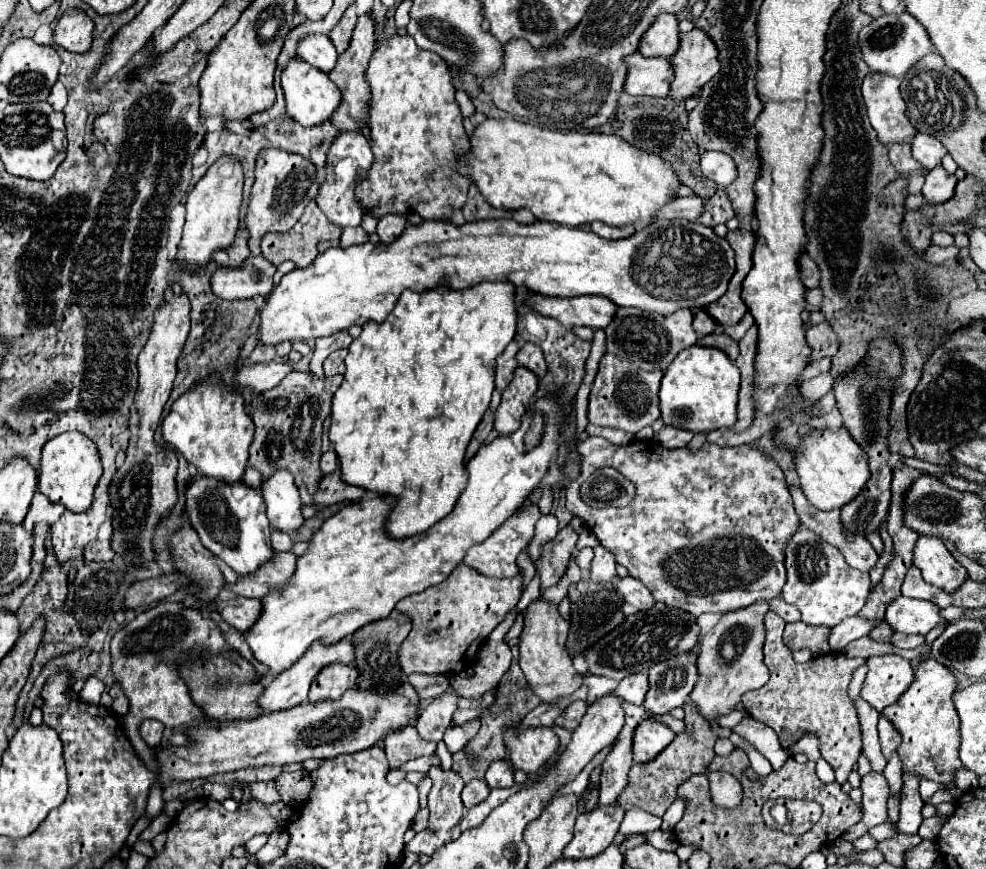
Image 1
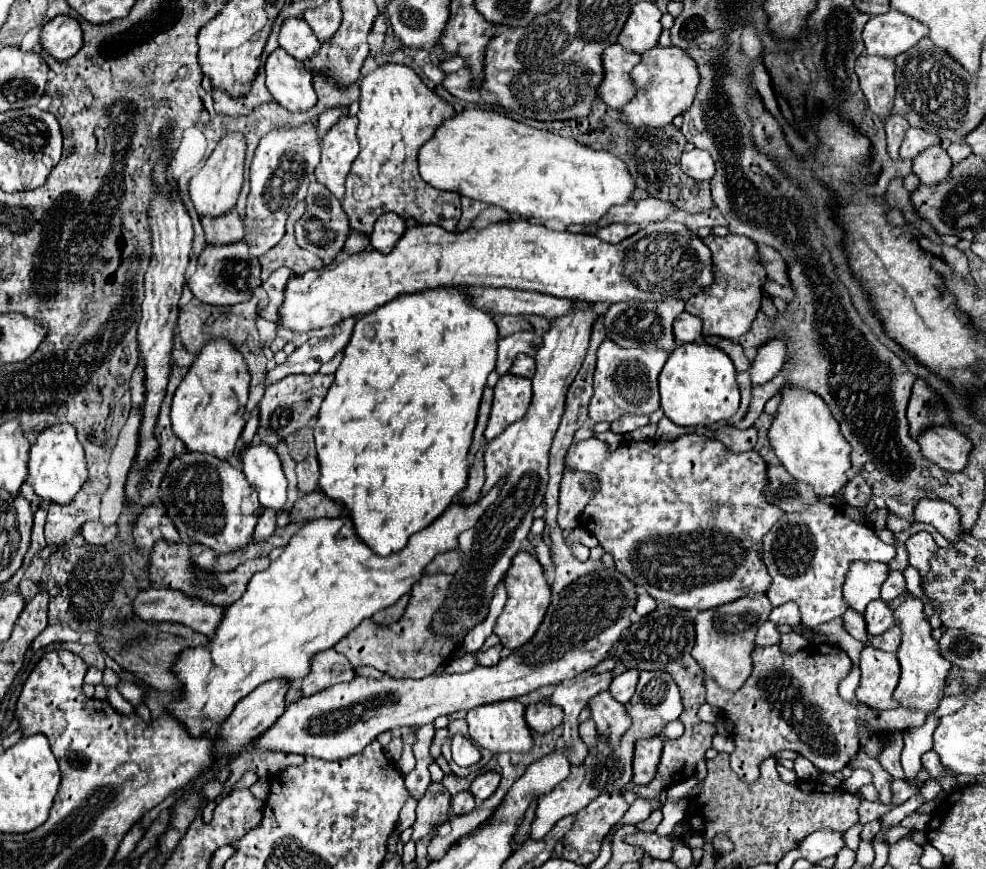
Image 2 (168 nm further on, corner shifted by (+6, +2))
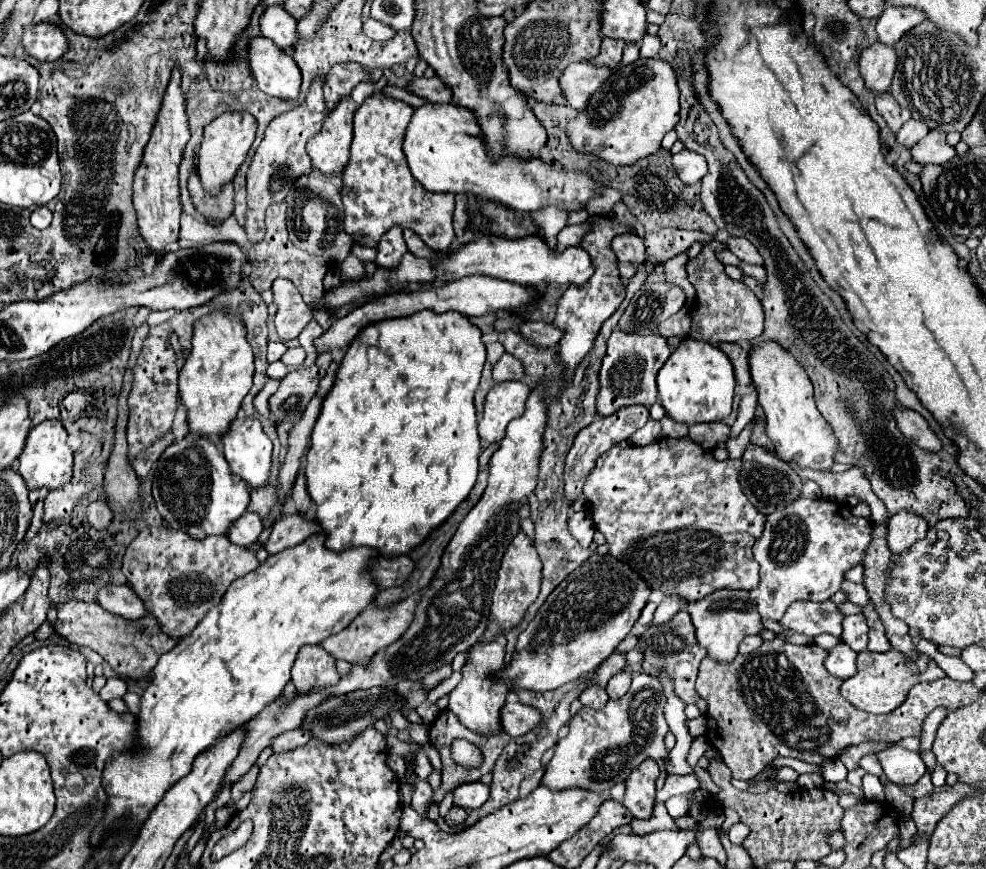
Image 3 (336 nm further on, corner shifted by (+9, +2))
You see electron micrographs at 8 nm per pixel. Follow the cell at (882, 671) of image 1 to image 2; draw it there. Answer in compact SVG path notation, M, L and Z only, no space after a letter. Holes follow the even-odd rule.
M866 645L860 659L860 671L860 687L856 689L858 701L878 711L898 707L898 703L892 699L892 693L900 679L896 653L886 653L872 645Z

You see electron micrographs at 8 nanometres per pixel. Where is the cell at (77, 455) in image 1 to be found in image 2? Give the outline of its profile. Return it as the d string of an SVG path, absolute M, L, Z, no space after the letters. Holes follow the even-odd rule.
M58 423L44 429L30 449L28 471L30 475L26 483L32 485L36 495L40 495L44 501L68 505L68 501L76 497L76 493L82 489L82 485L88 479L88 465L86 465L82 443L76 437L76 429L68 423Z

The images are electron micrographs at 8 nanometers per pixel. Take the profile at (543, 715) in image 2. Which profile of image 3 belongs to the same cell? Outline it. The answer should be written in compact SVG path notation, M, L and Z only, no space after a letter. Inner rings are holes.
M505 703L505 709L501 711L501 731L509 737L525 735L529 729L537 727L541 721L541 715L533 707L525 707L521 703Z

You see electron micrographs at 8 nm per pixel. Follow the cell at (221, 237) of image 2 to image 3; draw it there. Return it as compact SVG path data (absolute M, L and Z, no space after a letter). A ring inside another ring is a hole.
M195 165L189 175L189 193L191 193L193 205L197 207L197 211L201 211L207 217L209 223L219 225L233 213L233 185L231 183L223 185L217 195L205 193L201 181L197 179Z

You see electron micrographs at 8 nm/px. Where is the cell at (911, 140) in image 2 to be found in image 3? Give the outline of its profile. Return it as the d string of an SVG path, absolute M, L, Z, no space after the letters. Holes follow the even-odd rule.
M909 119L897 133L897 143L905 145L905 147L913 147L917 141L921 141L925 135L929 133L929 127L923 123L923 121L915 121L915 119Z

